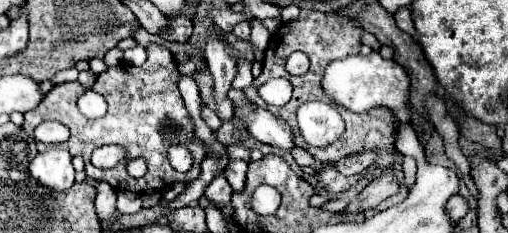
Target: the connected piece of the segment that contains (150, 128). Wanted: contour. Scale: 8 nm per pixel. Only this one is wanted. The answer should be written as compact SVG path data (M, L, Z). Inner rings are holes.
M150 43L146 47L148 59L140 65L128 65L120 63L116 67L108 67L104 73L100 73L92 85L92 91L100 93L108 103L108 113L102 119L86 119L78 107L78 97L86 91L84 85L78 81L56 85L42 103L32 109L30 113L24 113L24 125L22 129L28 135L34 135L34 129L42 121L60 121L70 129L70 139L66 141L66 149L70 155L80 155L86 163L86 175L106 181L116 189L126 189L134 193L146 193L146 191L162 191L164 187L170 187L178 179L178 171L168 161L168 147L170 145L186 145L186 149L192 153L194 163L188 173L182 173L182 181L194 181L200 175L200 161L206 157L206 147L200 141L194 141L194 125L188 117L188 111L184 107L184 101L178 93L176 81L180 77L174 55L158 43ZM102 145L122 145L128 149L128 157L142 157L148 165L148 171L144 177L134 179L128 175L126 165L120 163L114 169L96 171L96 167L90 165L90 155L94 149Z

